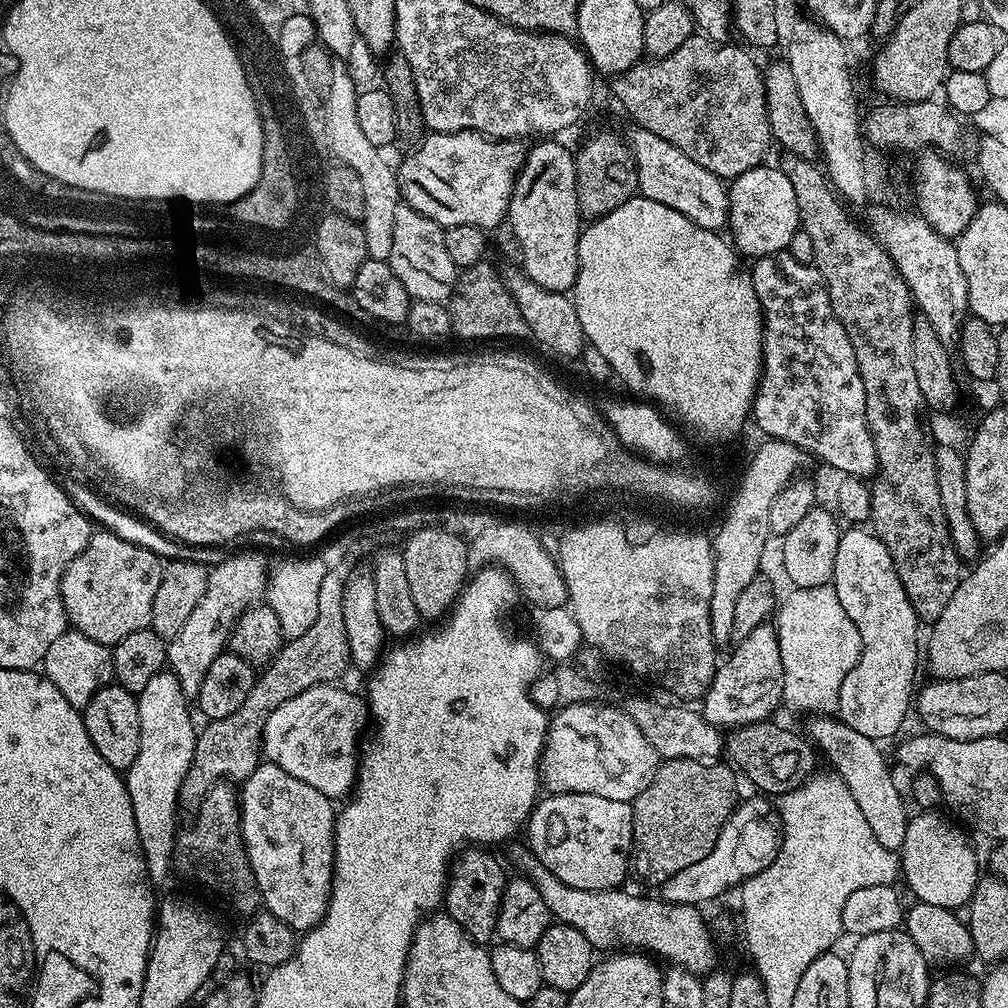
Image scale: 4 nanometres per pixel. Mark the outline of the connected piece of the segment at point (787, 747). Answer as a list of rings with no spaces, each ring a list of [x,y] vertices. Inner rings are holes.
[[[771,719],[759,720],[756,724],[741,724],[739,728],[731,729],[726,736],[726,756],[742,776],[744,771],[745,778],[756,787],[753,789],[757,793],[779,798],[811,780],[817,771],[818,752],[803,735],[800,737],[788,728],[772,723]]]

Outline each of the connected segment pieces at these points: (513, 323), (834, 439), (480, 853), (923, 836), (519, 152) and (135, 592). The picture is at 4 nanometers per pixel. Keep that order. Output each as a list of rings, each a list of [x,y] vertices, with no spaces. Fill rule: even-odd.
[[[481,262],[463,269],[456,277],[456,285],[446,307],[452,319],[453,333],[464,340],[500,340],[503,336],[529,335],[526,318],[518,310],[512,292],[504,284],[504,277],[489,262]]]
[[[788,250],[759,257],[753,264],[756,265],[750,268],[750,275],[754,294],[758,294],[760,311],[764,313],[764,367],[752,402],[751,419],[756,419],[765,437],[790,442],[846,474],[871,477],[876,471],[876,451],[866,418],[866,390],[854,358],[854,346],[850,346],[846,330],[832,315],[822,274],[814,264],[798,262]]]
[[[468,846],[457,851],[450,864],[442,901],[446,915],[454,918],[454,922],[462,926],[465,934],[481,946],[487,945],[489,943],[487,940],[496,936],[498,910],[506,883],[504,868],[500,865],[499,858],[492,852],[495,851],[484,846]]]
[[[936,810],[917,811],[909,819],[906,838],[898,855],[902,880],[908,883],[908,888],[917,901],[955,910],[971,900],[976,889],[976,881],[982,875],[982,869],[976,861],[976,852],[968,841],[969,833],[947,815],[944,817],[939,816],[940,814]]]
[[[429,131],[424,139],[415,145],[413,152],[416,153],[398,164],[403,203],[418,210],[418,214],[426,214],[426,218],[438,222],[443,229],[450,226],[478,226],[491,230],[505,223],[512,187],[516,184],[516,175],[520,173],[526,155],[526,144],[523,139],[494,140],[480,132]]]
[[[109,530],[93,531],[86,550],[65,566],[60,579],[60,593],[69,625],[86,634],[86,638],[109,646],[122,642],[122,638],[134,634],[134,630],[149,627],[154,594],[158,594],[164,566],[165,561],[150,549],[123,540]]]

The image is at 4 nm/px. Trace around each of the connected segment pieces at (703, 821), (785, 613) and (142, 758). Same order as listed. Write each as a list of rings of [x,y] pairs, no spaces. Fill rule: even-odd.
[[[664,760],[650,782],[631,801],[632,855],[630,868],[648,884],[664,884],[678,870],[702,862],[724,823],[736,809],[736,776],[727,763],[702,760]]]
[[[831,583],[813,588],[795,587],[779,601],[774,623],[782,650],[783,703],[805,714],[835,713],[840,707],[842,682],[862,654],[858,626],[854,626],[850,614],[842,610],[835,588]]]
[[[171,670],[154,674],[146,690],[138,693],[142,746],[138,750],[138,758],[134,758],[126,770],[126,783],[130,806],[134,806],[134,822],[138,826],[138,842],[142,846],[148,878],[156,886],[167,878],[168,872],[173,871],[172,851],[178,835],[176,808],[198,735],[197,725],[192,725],[192,712],[188,704],[189,697],[185,696],[182,686],[178,686],[178,678]]]

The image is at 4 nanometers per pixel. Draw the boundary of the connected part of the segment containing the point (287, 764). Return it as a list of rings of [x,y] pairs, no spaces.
[[[335,683],[319,684],[310,690],[302,690],[290,702],[282,702],[282,706],[275,708],[264,727],[264,739],[262,741],[262,756],[269,764],[282,766],[286,774],[294,774],[294,778],[302,778],[306,786],[314,786],[322,794],[330,798],[336,796],[347,797],[353,791],[358,771],[358,748],[356,743],[364,732],[364,723],[369,723],[370,713],[367,703],[360,700],[352,692],[344,688],[336,688]]]

